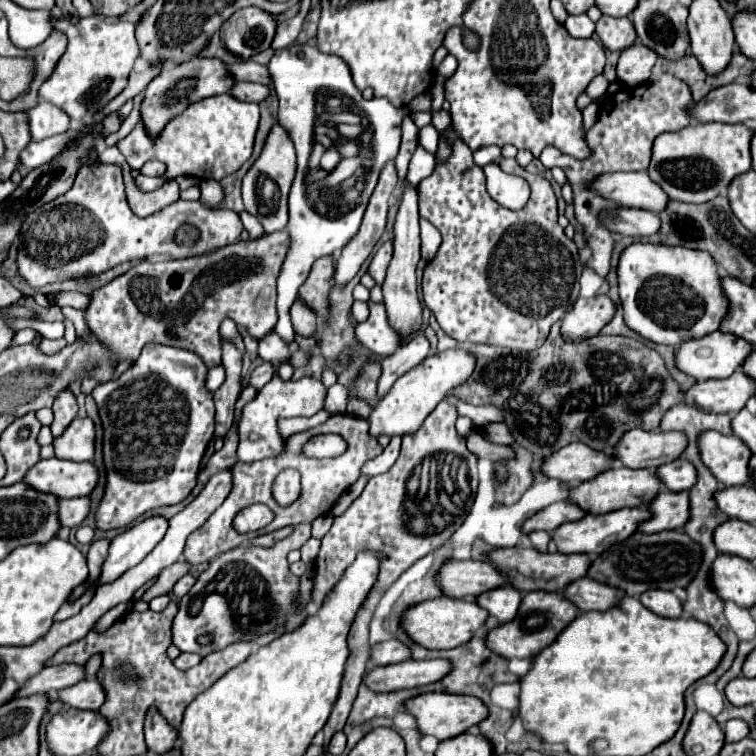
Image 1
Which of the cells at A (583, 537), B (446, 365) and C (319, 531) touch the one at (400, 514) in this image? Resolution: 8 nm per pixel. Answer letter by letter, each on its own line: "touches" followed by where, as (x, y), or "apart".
A: apart
B: touches (424, 418)
C: touches (329, 529)

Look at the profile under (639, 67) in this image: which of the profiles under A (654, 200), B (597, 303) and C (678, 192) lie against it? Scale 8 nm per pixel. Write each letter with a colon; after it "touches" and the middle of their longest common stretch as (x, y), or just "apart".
A: apart
B: apart
C: apart

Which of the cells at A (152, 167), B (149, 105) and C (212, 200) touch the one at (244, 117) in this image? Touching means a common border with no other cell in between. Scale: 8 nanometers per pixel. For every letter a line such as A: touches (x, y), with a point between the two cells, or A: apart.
A: touches (151, 159)
B: touches (176, 116)
C: touches (209, 179)

